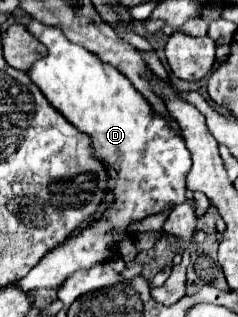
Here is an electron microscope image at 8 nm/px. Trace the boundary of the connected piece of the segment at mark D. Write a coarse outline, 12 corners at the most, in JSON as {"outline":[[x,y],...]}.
{"outline":[[30,20],[28,74],[90,138],[114,206],[22,290],[116,256],[130,224],[188,202],[184,138],[114,66]]}

